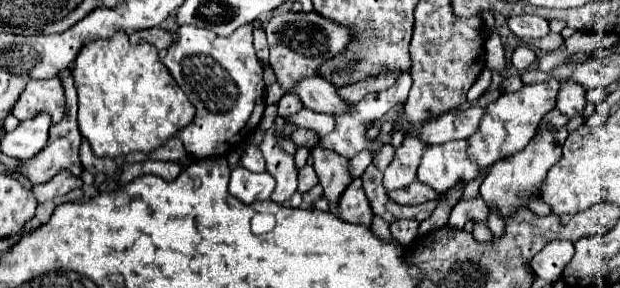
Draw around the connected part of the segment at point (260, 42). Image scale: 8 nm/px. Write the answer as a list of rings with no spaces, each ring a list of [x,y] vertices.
[[[262,27],[254,29],[254,49],[256,49],[260,63],[266,65],[268,63],[268,45],[266,45],[266,33]]]

